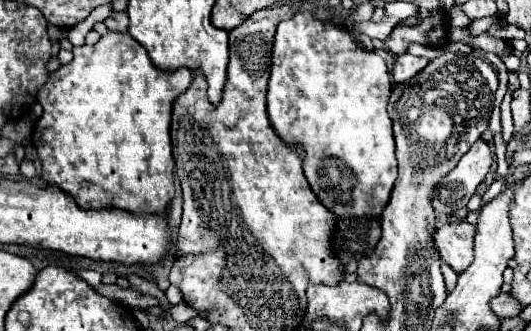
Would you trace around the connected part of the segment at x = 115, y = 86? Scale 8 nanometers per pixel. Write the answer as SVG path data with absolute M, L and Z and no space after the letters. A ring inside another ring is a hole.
M107 32L105 36L101 36L101 40L95 46L79 46L73 48L73 60L69 64L63 64L57 72L51 74L49 82L39 90L37 100L43 106L43 116L39 118L35 132L33 132L33 144L37 148L39 160L43 164L43 180L47 184L53 184L57 188L61 188L65 194L73 196L75 202L81 208L123 208L131 214L165 214L167 208L171 206L171 200L175 196L175 186L173 186L173 154L171 154L171 136L169 136L169 126L171 126L171 110L173 110L173 102L177 100L177 96L181 92L185 92L189 88L193 80L193 74L187 68L181 68L177 72L163 72L157 70L153 66L153 62L147 56L147 50L133 40L127 32L125 34L117 34L117 32Z

